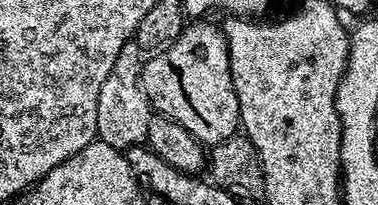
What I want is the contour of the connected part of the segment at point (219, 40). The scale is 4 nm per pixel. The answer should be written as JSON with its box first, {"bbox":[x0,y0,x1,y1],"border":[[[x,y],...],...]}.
{"bbox":[141,22,241,146],"border":[[[205,22],[186,23],[185,29],[165,48],[150,55],[141,65],[141,88],[149,99],[154,113],[171,118],[183,126],[202,145],[212,146],[227,138],[238,135],[241,128],[239,98],[233,89],[231,62],[229,61],[229,44],[225,41],[224,31],[213,24]]]}

